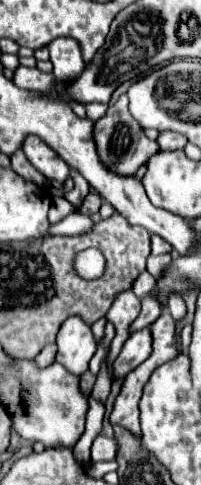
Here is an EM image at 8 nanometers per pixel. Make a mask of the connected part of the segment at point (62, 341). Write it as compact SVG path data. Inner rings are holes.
M68 317L60 327L58 339L58 355L56 361L64 365L70 373L82 375L88 371L88 361L96 353L96 339L92 335L90 325L82 317Z

